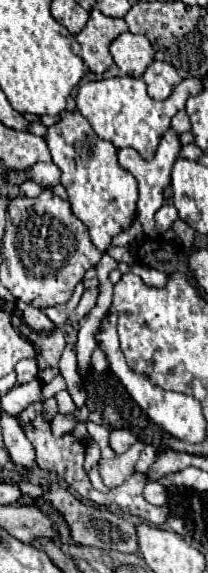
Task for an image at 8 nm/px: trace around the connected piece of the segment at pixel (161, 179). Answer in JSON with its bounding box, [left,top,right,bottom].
[118,128,180,238]

